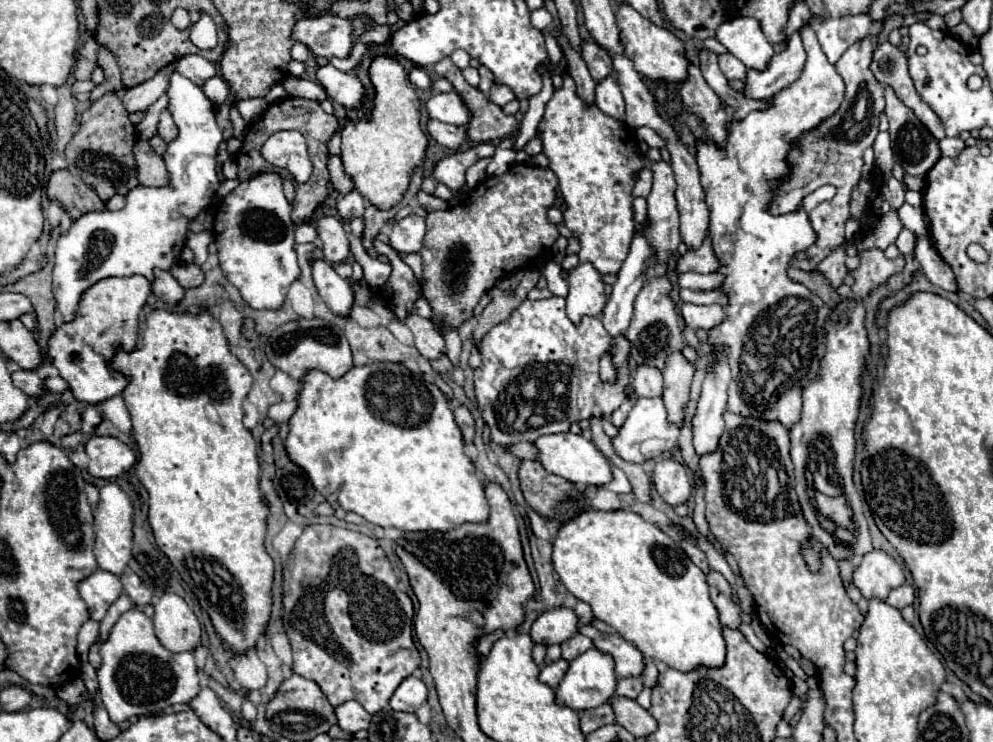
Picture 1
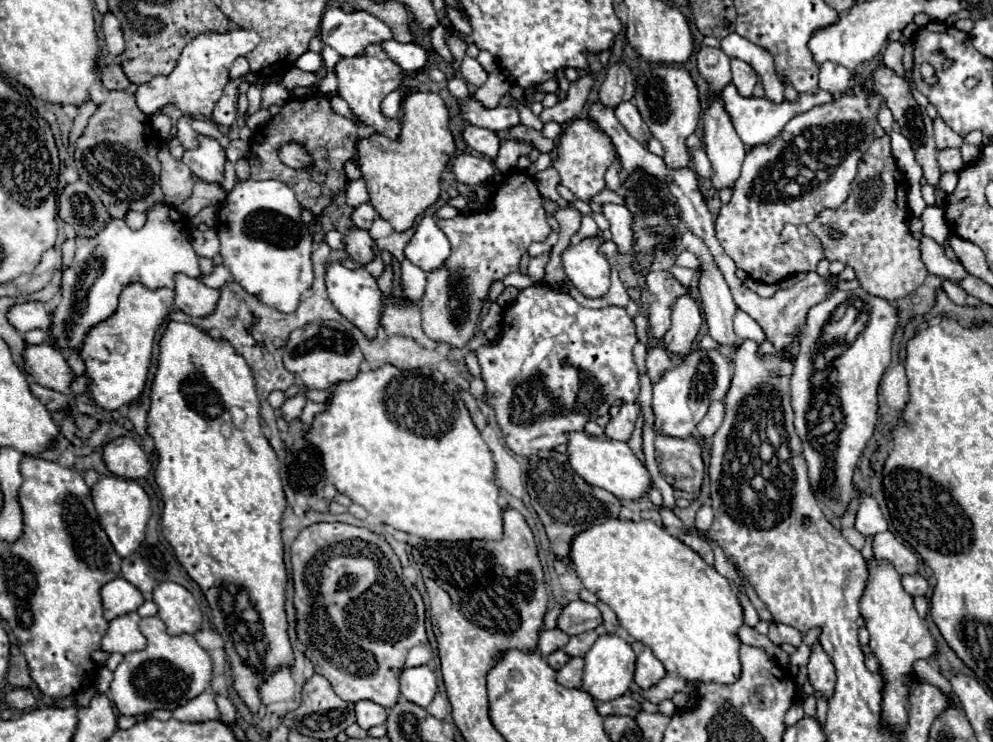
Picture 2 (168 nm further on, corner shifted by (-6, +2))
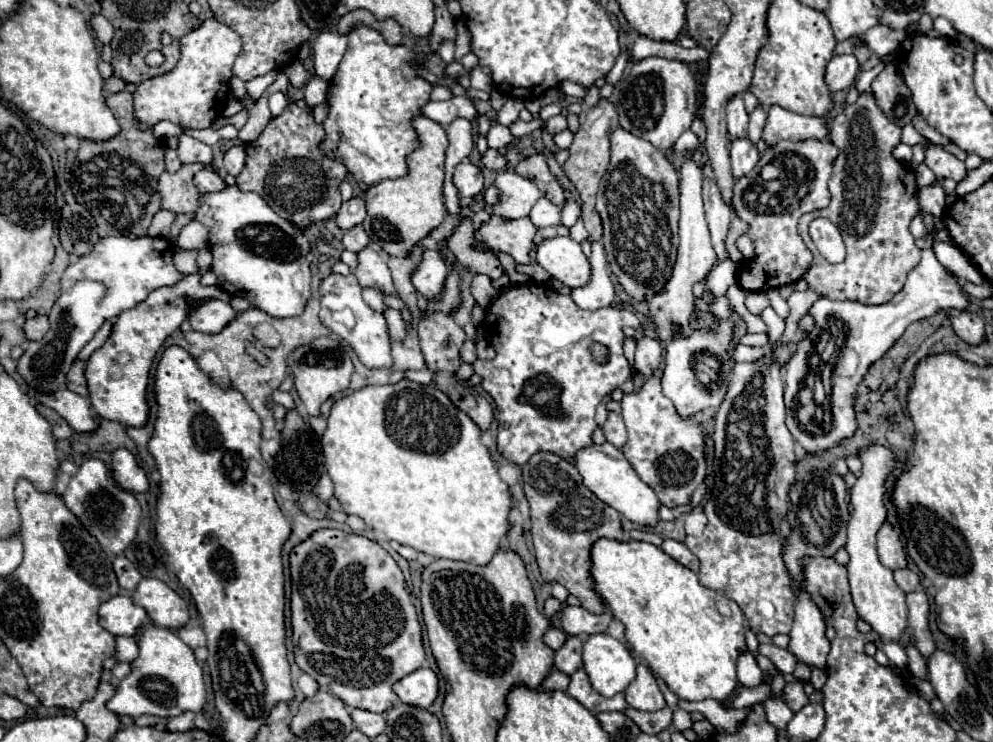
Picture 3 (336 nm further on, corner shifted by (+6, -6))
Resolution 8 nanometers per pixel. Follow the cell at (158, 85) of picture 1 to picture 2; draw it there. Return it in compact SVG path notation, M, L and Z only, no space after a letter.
M234 29L234 31L206 31L200 33L196 39L192 39L180 57L178 67L170 75L154 77L152 81L144 83L136 91L136 103L140 111L146 115L154 115L164 105L176 105L182 113L188 113L192 117L210 117L214 105L222 97L224 85L230 81L228 71L234 63L234 59L246 55L256 47L256 31L252 29Z

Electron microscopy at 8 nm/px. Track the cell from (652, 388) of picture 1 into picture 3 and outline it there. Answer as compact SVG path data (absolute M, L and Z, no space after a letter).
M642 337L636 345L636 357L634 357L634 367L638 369L638 373L642 373L646 379L652 377L660 363L662 363L662 345L658 339L650 339L650 337Z

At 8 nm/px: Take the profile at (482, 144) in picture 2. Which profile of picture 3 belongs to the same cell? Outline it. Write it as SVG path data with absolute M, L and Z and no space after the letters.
M488 147L488 149L486 149L486 153L482 153L480 161L482 161L482 165L484 165L484 167L494 169L494 171L498 171L498 169L502 169L502 167L506 165L506 159L504 159L496 149L492 149L492 147Z

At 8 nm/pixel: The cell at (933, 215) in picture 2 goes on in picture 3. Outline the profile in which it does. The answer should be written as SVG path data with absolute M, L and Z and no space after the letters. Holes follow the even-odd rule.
M924 249L922 251L922 261L908 273L906 285L900 293L894 295L892 301L884 303L884 305L864 305L858 301L832 301L826 297L820 297L810 309L808 315L814 319L814 329L808 331L804 335L802 341L798 341L796 351L792 353L790 361L786 363L784 369L784 381L786 381L786 389L784 389L784 403L786 403L786 427L792 433L794 441L798 445L804 447L806 453L810 455L818 455L822 451L828 451L840 443L844 443L846 439L854 437L858 431L858 421L856 421L856 411L854 411L854 403L856 403L856 391L858 385L862 383L864 375L868 373L870 365L874 365L878 359L884 357L884 353L894 345L894 341L904 333L904 329L924 317L930 317L932 313L940 311L940 309L966 309L968 307L968 297L960 291L960 285L956 283L954 275L948 275L948 271L944 271L944 265L936 259L932 249ZM830 317L840 317L844 323L844 347L840 349L840 355L836 359L836 365L832 369L832 427L826 435L814 437L810 433L804 433L798 427L798 421L794 419L794 397L798 393L800 383L804 381L806 373L808 373L808 363L806 357L810 355L810 351L814 349L814 343L818 341L820 333L824 331L824 325L828 323Z

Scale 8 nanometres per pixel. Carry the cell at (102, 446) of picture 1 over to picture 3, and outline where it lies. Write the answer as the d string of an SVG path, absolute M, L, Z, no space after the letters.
M116 449L112 453L112 477L114 481L132 493L142 493L148 489L148 479L144 471L136 465L134 455L128 449Z

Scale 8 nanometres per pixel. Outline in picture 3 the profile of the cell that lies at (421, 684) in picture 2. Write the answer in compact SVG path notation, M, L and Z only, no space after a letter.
M422 667L402 677L400 681L396 681L392 689L400 697L402 703L420 707L420 709L428 709L438 695L438 677L432 669Z

